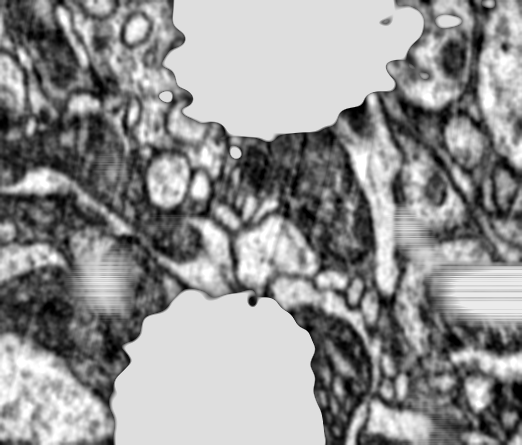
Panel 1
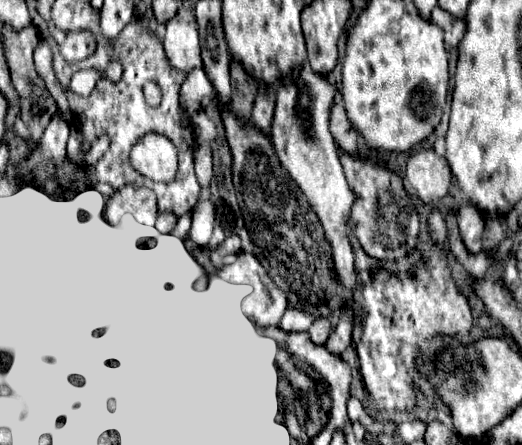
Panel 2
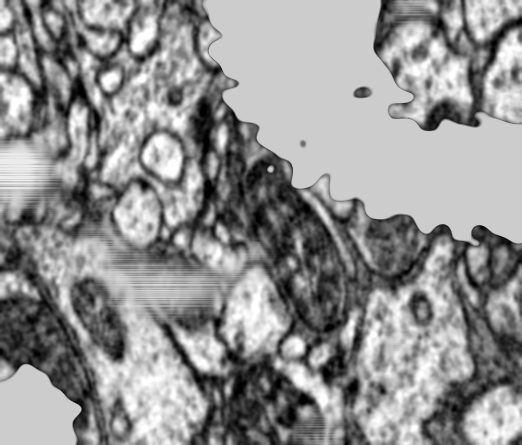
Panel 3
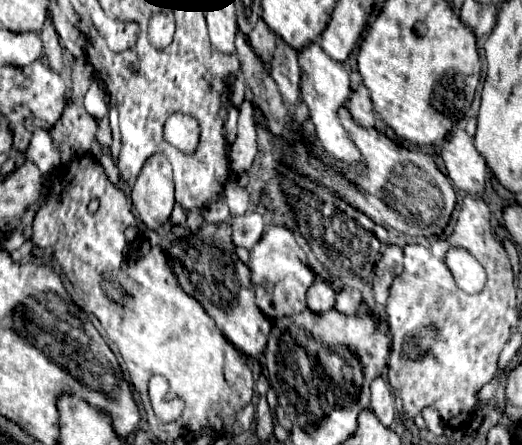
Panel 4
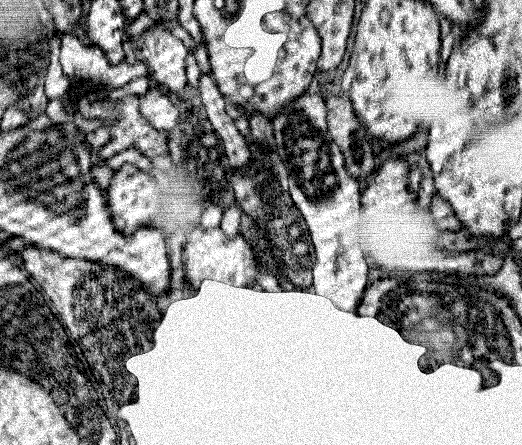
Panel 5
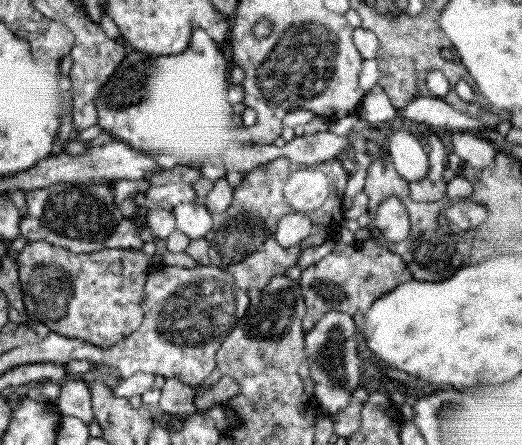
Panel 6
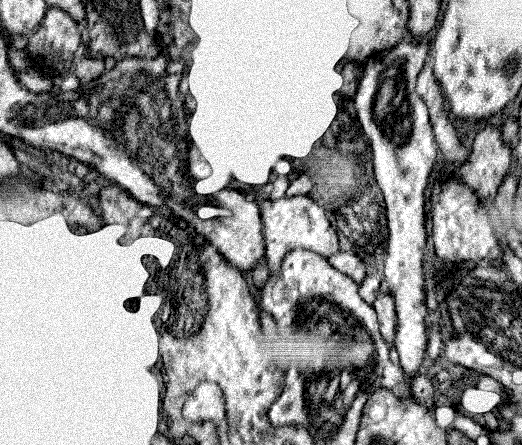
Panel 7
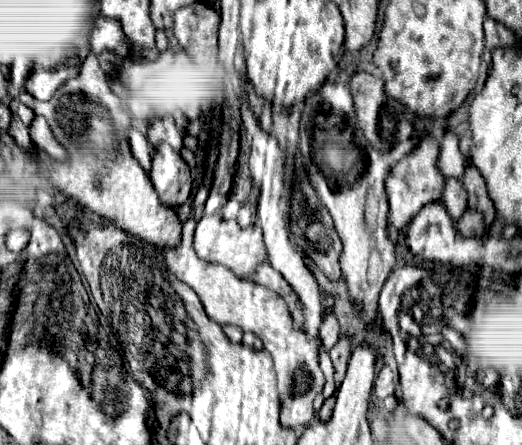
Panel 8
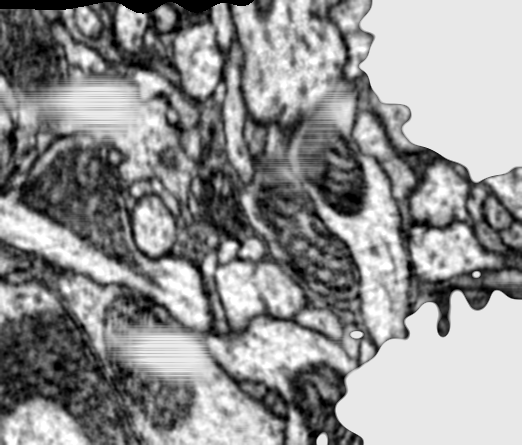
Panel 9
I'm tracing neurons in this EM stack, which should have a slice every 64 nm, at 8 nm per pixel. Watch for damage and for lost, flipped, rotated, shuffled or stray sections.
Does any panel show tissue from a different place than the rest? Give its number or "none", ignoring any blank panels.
6

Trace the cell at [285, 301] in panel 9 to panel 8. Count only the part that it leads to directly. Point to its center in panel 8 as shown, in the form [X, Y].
[218, 242]

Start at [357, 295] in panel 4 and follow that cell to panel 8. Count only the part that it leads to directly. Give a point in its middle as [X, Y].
[329, 333]

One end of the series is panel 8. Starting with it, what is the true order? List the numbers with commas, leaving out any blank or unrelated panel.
8, 5, 9, 7, 1, 2, 3, 4

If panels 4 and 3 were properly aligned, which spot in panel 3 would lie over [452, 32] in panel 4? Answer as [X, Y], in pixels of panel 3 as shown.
[448, 65]

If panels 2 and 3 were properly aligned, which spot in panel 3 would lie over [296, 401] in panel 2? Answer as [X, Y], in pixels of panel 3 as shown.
[282, 426]

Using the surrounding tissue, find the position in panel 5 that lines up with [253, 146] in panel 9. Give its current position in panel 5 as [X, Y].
[239, 121]

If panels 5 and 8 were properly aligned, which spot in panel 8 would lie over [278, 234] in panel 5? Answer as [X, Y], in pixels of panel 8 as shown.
[302, 227]

